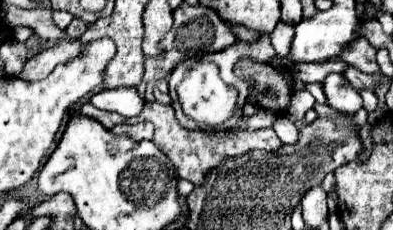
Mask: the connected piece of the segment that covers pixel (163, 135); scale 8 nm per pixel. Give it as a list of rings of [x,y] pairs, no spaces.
[[[145,103],[141,115],[133,117],[135,123],[139,121],[151,121],[155,125],[155,135],[153,135],[153,143],[173,161],[173,165],[179,171],[181,179],[187,179],[195,185],[203,183],[203,177],[209,169],[217,167],[223,159],[227,157],[237,157],[241,153],[247,153],[251,149],[265,149],[265,151],[273,151],[281,147],[281,139],[275,135],[273,129],[257,129],[253,133],[247,131],[237,131],[237,133],[229,133],[229,131],[201,131],[201,129],[185,129],[179,125],[177,117],[175,117],[175,109],[171,105],[163,105],[163,103]]]

